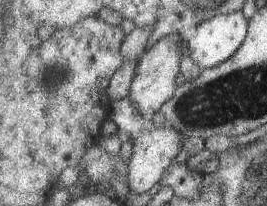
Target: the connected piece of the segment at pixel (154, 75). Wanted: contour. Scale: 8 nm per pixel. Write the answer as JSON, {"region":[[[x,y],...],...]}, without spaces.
{"region":[[[180,33],[162,37],[144,53],[135,66],[129,96],[131,96],[134,104],[137,104],[139,111],[146,117],[150,117],[157,110],[161,110],[161,106],[173,97],[178,88],[177,75],[181,71],[181,62],[184,57],[181,37]]]}

